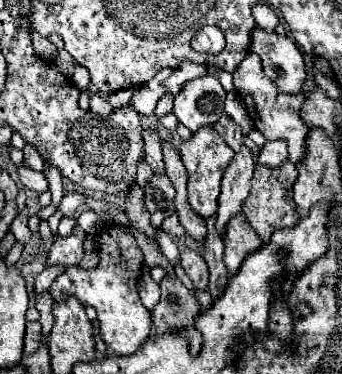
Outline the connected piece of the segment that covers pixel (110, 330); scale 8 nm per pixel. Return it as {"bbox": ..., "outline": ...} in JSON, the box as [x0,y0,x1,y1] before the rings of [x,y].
{"bbox":[49,227,151,355],"outline":[[[103,227],[99,233],[99,265],[95,269],[85,271],[79,265],[67,267],[61,273],[49,293],[55,301],[65,301],[67,297],[77,297],[83,305],[93,305],[97,311],[97,319],[101,325],[101,337],[113,355],[131,355],[137,351],[151,335],[151,311],[147,311],[137,293],[139,269],[143,265],[143,253],[137,247],[133,235],[129,235],[123,227]]]}

